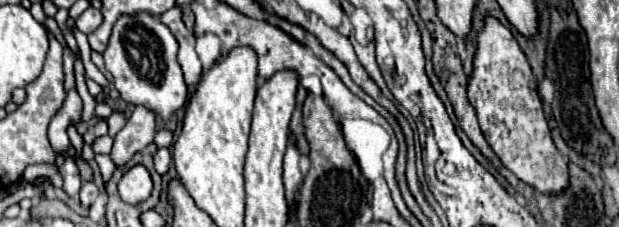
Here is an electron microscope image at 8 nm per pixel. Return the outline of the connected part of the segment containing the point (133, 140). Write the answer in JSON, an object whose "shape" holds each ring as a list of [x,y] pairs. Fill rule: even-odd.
{"shape":[[[137,105],[133,115],[127,119],[127,125],[115,135],[115,145],[111,157],[115,165],[127,163],[137,151],[141,151],[155,137],[155,113],[145,105]]]}

